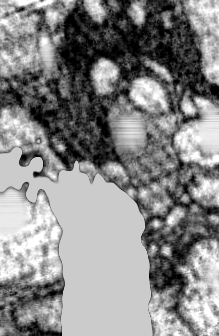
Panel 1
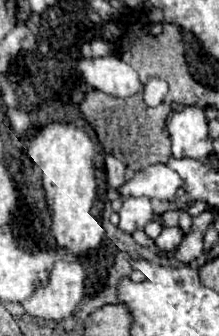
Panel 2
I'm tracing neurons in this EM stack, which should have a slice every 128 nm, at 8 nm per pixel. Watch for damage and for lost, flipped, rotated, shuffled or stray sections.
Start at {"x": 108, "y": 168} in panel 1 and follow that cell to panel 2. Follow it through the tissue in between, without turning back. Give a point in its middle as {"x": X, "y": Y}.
{"x": 116, "y": 170}

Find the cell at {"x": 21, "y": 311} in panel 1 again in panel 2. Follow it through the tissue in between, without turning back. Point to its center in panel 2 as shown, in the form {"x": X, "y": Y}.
{"x": 110, "y": 328}

